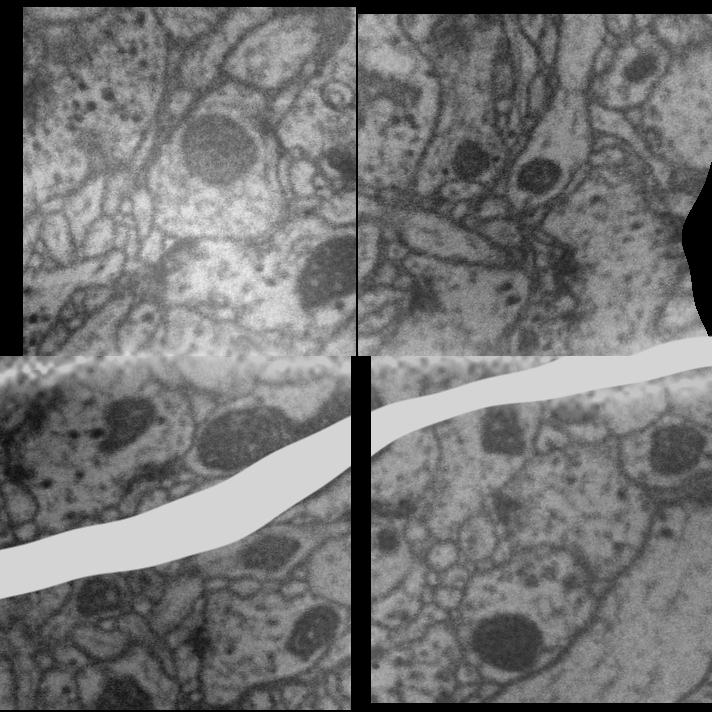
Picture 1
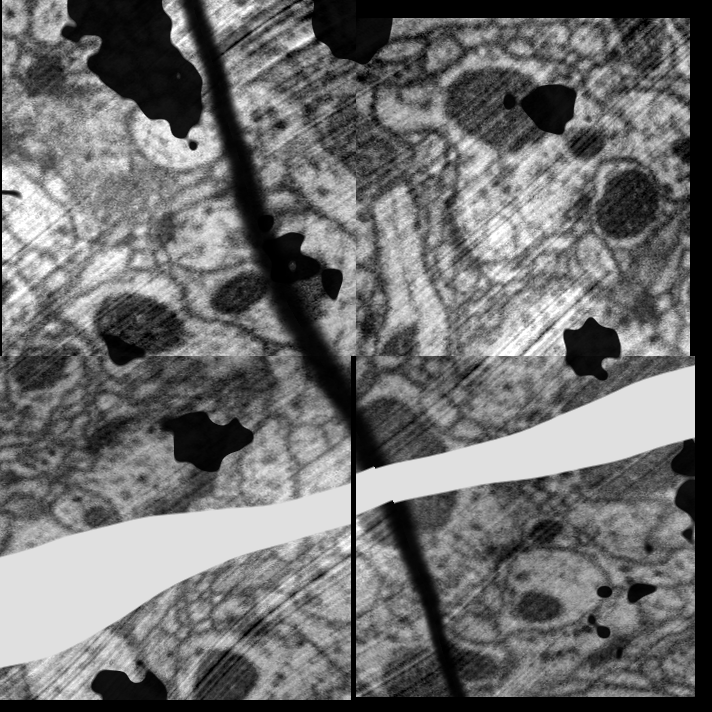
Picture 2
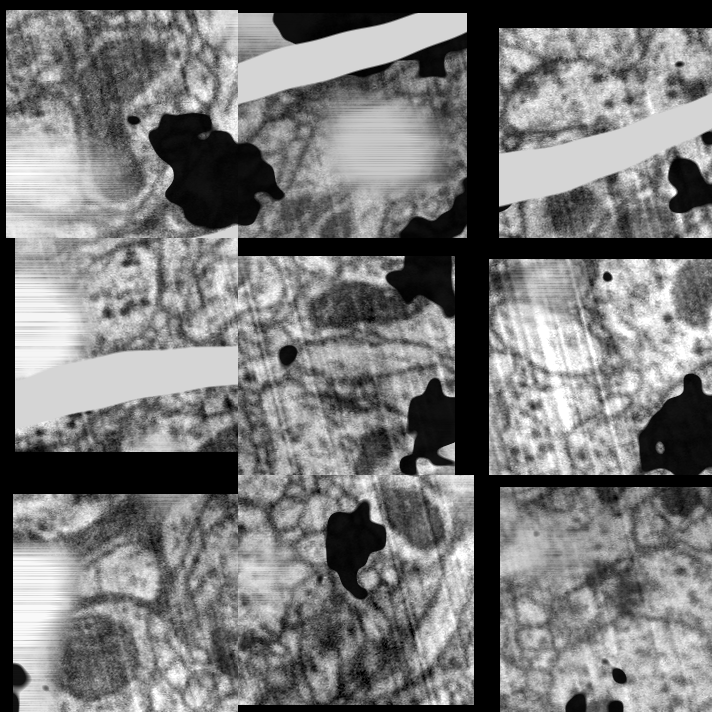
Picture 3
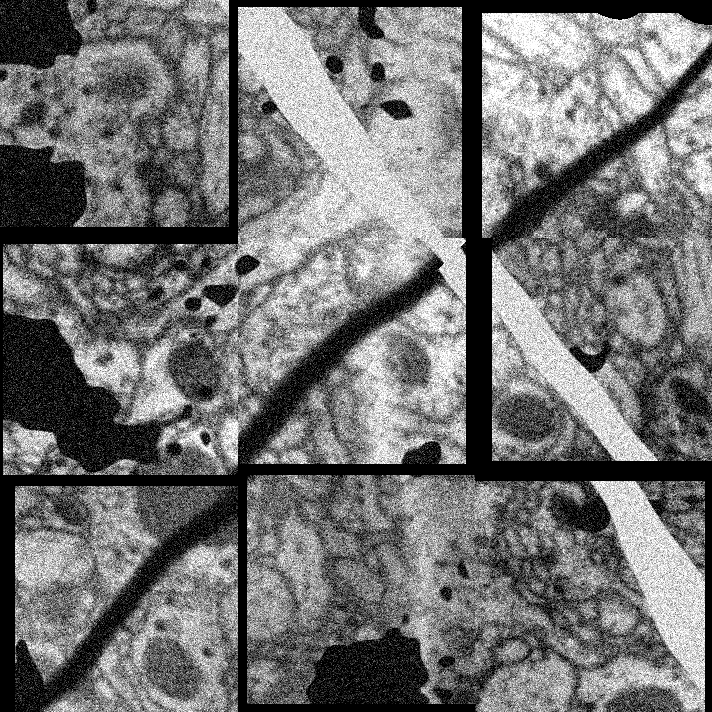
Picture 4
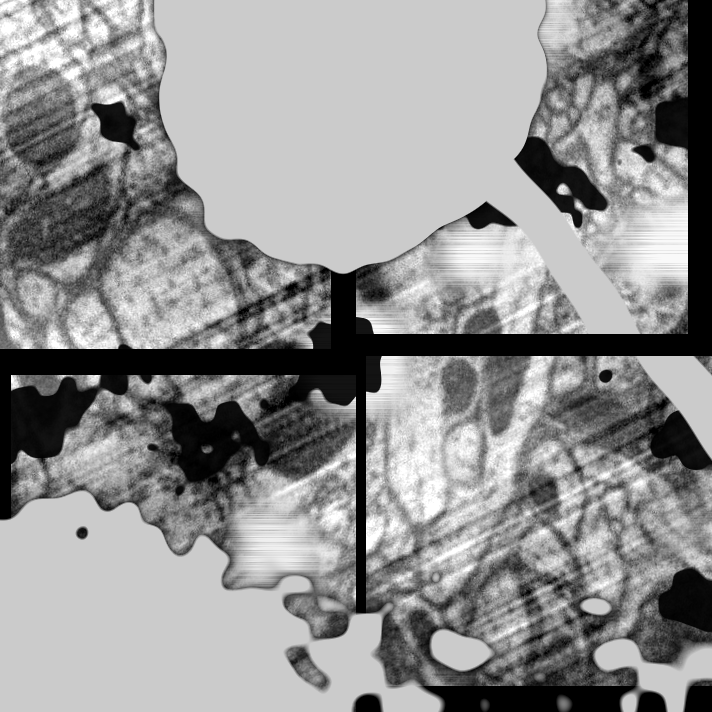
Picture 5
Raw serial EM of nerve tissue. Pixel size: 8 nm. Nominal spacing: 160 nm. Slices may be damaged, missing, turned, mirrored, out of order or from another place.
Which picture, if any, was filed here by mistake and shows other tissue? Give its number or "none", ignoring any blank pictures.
5

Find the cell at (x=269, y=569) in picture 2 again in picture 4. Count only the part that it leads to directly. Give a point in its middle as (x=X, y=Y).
(x=364, y=584)

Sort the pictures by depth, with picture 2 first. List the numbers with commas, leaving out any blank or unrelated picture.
2, 4, 3, 1

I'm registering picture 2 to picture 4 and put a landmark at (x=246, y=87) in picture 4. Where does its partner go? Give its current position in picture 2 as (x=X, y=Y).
(x=379, y=66)

